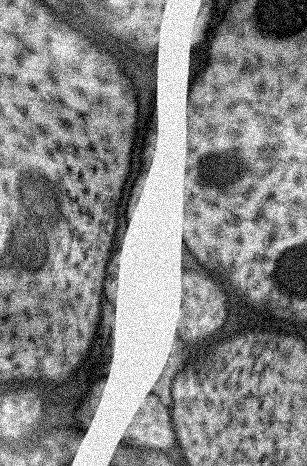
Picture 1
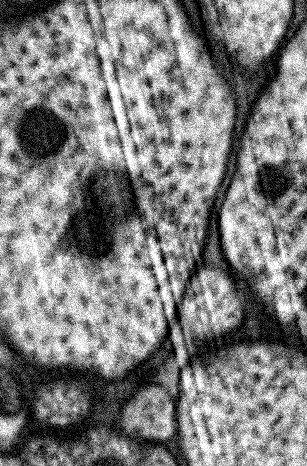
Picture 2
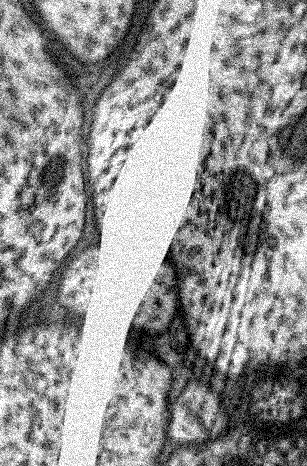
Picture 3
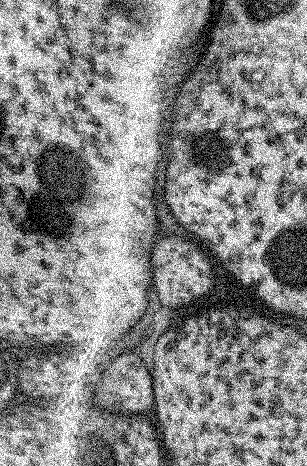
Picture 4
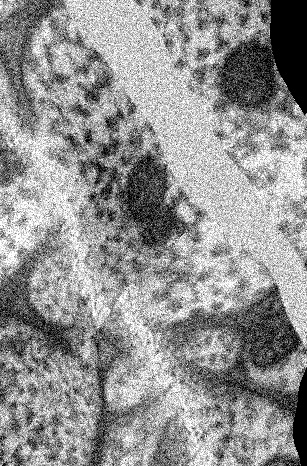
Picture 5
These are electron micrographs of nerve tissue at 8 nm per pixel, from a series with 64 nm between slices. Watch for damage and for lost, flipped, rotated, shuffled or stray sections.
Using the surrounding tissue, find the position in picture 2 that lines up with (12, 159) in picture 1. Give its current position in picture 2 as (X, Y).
(97, 148)

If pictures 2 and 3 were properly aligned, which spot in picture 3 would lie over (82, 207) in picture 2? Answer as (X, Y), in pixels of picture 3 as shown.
(257, 203)

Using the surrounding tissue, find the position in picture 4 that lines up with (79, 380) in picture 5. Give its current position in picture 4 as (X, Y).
(174, 386)

